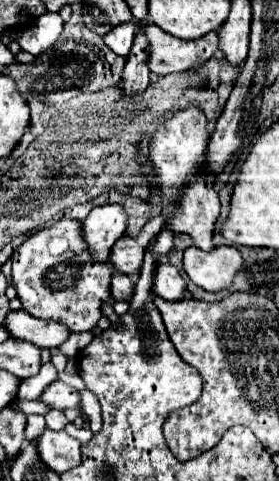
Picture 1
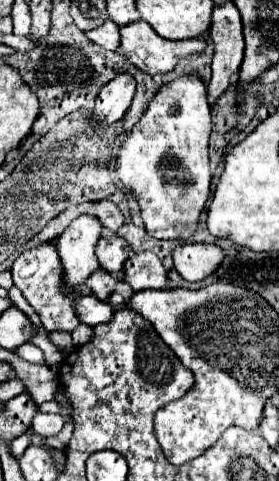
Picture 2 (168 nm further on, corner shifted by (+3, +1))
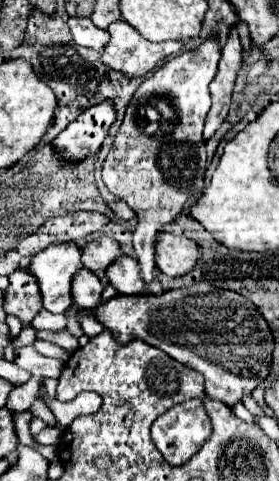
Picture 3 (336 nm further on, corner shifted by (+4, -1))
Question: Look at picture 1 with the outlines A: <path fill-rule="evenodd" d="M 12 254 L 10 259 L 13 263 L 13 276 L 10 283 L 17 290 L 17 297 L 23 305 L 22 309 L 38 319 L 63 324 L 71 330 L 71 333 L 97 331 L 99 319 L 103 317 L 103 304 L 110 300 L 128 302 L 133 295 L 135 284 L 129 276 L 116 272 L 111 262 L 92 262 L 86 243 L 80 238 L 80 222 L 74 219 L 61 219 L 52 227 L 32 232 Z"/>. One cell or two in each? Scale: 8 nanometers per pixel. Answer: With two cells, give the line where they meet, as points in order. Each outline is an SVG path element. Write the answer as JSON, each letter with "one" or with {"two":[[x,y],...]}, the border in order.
{"A":{"two":[[115,271],[110,276],[109,282],[109,292],[112,299]]}}

